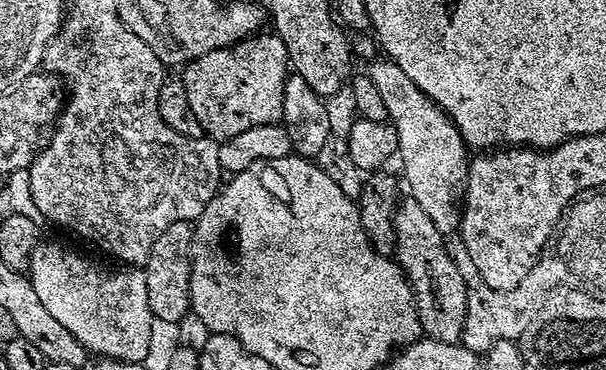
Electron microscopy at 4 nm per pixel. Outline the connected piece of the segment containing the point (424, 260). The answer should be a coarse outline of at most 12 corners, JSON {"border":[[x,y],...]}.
{"border":[[410,196],[392,213],[394,260],[421,331],[459,343],[467,288],[445,235]]}

